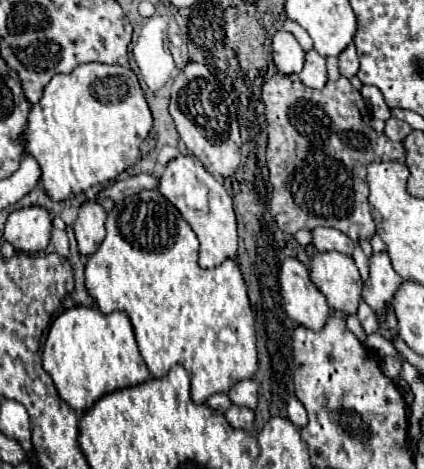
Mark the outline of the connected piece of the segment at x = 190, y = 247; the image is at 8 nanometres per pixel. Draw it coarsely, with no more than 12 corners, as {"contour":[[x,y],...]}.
{"contour":[[157,189],[107,213],[85,265],[153,377],[183,365],[193,403],[257,371],[235,261]]}

